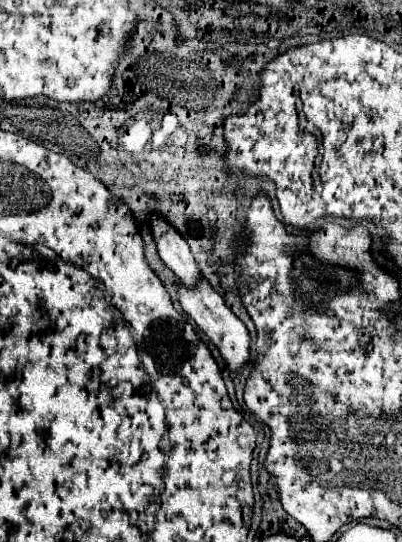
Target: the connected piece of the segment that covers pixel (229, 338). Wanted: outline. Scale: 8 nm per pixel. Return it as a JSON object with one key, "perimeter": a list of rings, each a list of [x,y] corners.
{"perimeter":[[[176,279],[176,287],[178,287],[178,299],[180,299],[182,309],[200,327],[200,331],[208,337],[208,341],[218,347],[220,355],[226,361],[228,371],[230,373],[240,373],[242,367],[246,367],[246,363],[250,361],[250,335],[248,335],[246,325],[226,307],[224,299],[208,285],[208,281],[200,283],[196,289],[188,289]]]}

